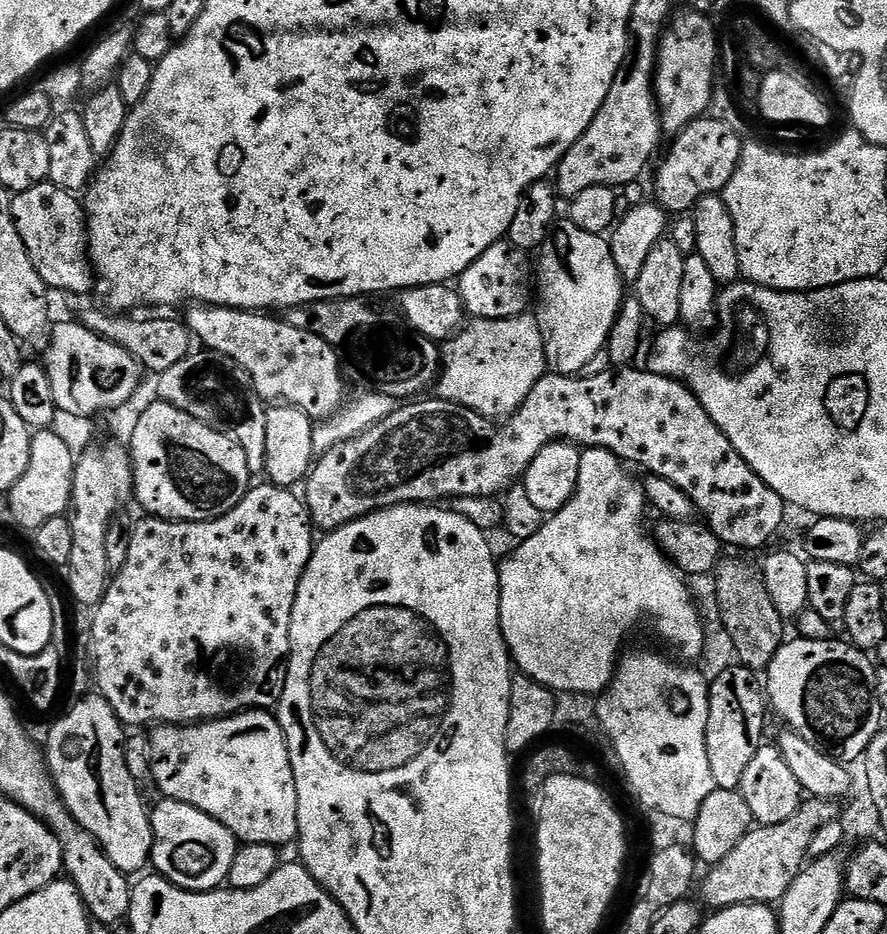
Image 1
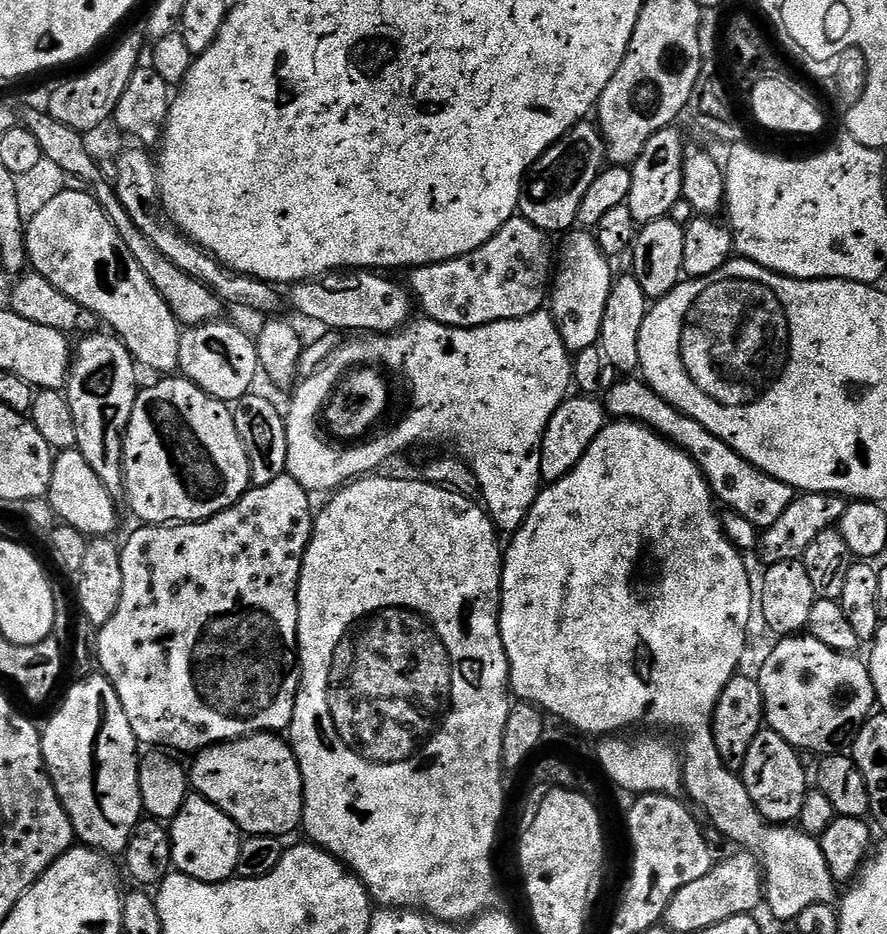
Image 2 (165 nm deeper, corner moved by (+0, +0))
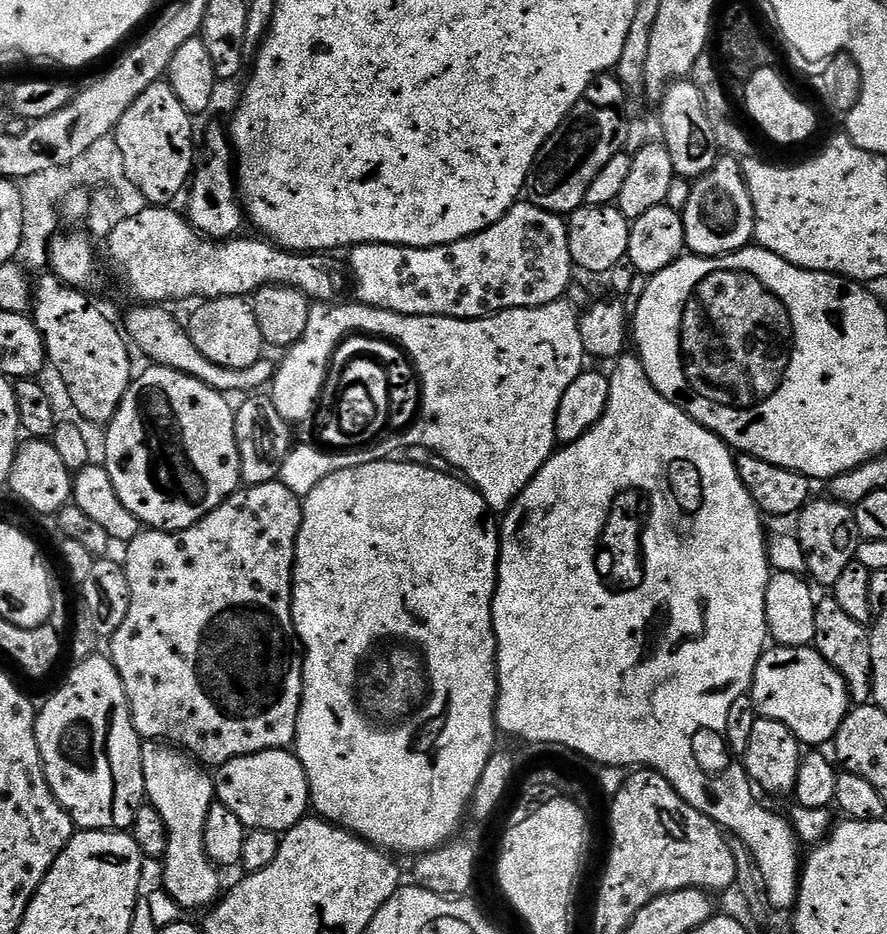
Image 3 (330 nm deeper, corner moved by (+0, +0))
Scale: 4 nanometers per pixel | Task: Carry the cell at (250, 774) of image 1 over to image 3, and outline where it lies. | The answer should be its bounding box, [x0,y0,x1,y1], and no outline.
[215,748,310,832]

